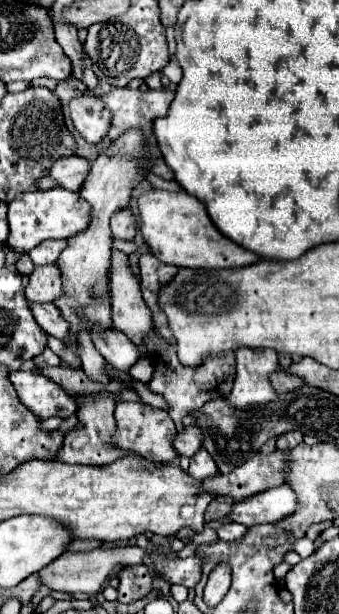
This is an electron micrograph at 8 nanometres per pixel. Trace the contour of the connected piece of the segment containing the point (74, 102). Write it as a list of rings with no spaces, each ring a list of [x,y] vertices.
[[[93,95],[75,97],[69,103],[69,113],[75,129],[87,143],[101,143],[103,131],[111,125],[111,113],[103,107],[103,103],[99,103],[99,99]]]

